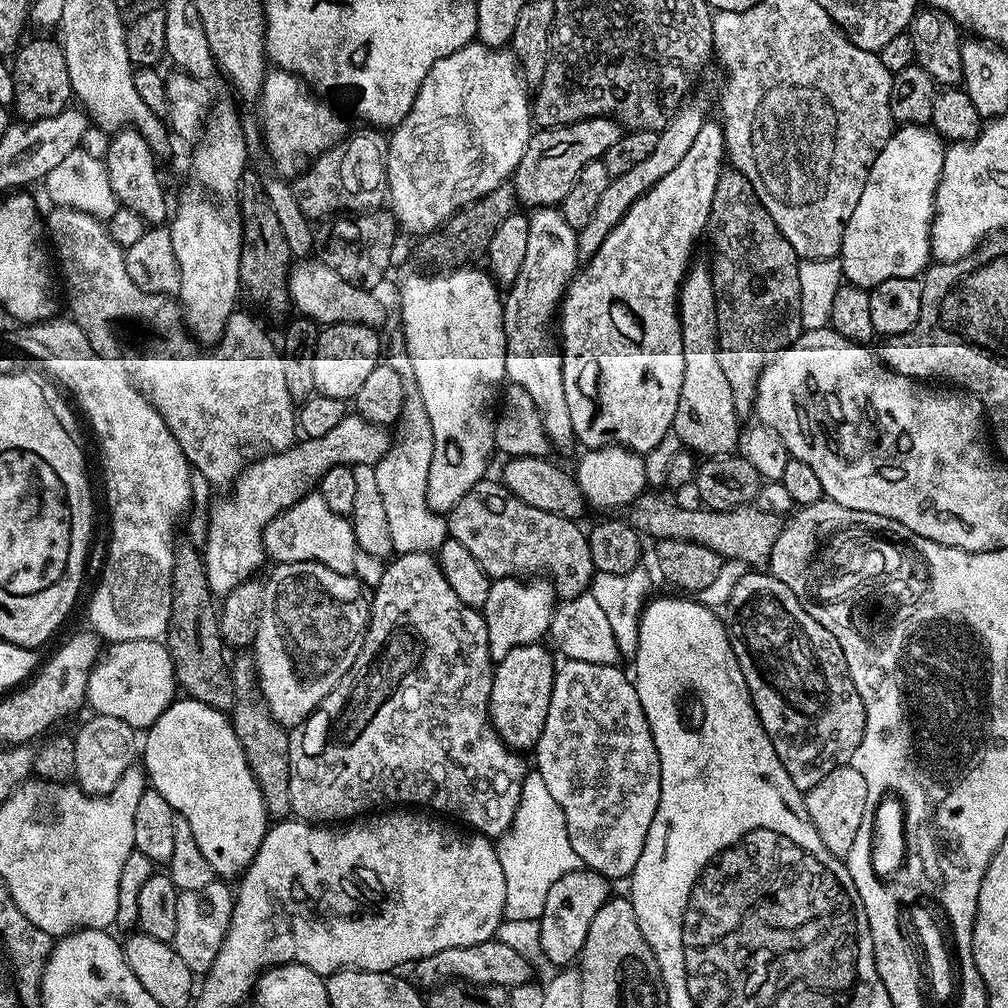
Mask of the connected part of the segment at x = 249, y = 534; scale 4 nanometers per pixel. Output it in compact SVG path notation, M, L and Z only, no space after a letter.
M347 414L334 430L321 437L304 438L283 452L268 454L249 463L236 477L225 500L211 505L208 537L202 543L206 578L212 595L222 598L234 586L253 579L266 561L264 528L291 504L297 504L334 466L371 464L375 466L388 453L390 432L387 427L366 422L355 414Z

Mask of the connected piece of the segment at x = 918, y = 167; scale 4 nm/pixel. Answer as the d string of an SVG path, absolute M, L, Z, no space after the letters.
M922 124L897 127L882 146L866 178L866 190L846 222L838 259L847 283L871 290L890 278L919 277L929 267L932 216L945 147L940 133Z

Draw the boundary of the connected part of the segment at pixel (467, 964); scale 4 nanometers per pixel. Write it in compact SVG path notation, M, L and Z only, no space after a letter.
M493 938L486 942L478 942L478 946L451 948L438 954L430 954L421 960L414 960L410 965L410 979L421 990L439 988L445 982L456 981L466 984L493 984L509 989L515 984L525 984L533 979L532 968L533 961L522 958L517 951Z

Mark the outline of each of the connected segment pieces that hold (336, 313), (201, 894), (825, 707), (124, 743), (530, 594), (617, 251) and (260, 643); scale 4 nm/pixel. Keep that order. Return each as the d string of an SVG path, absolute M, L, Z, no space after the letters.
M315 258L297 259L288 269L288 299L301 316L316 321L321 326L329 324L365 324L379 329L384 320L384 308L369 289L359 288L346 278L334 274L330 266Z
M214 878L210 886L201 886L198 890L186 890L178 895L178 930L174 932L174 938L170 943L176 949L178 958L182 958L182 962L186 962L186 966L190 966L194 974L206 974L210 970L214 958L218 958L218 950L222 950L222 942L228 933L232 921L234 892L231 887L228 889L224 884L227 883Z
M766 570L745 571L744 576L740 577L729 596L726 605L727 612L728 641L732 647L734 658L738 658L738 666L742 666L742 678L746 678L746 686L752 695L752 705L778 754L778 758L786 766L786 774L790 774L794 786L798 786L801 790L813 788L818 786L818 782L822 782L822 778L826 778L826 774L830 774L830 770L851 765L854 750L858 750L858 744L862 742L864 727L866 726L866 710L862 698L859 697L854 688L854 682L851 681L850 674L847 672L844 651L842 646L838 646L834 634L830 634L830 630L826 630L826 626L822 626L822 622L810 618L805 601L796 596L793 589Z
M89 715L89 720L81 726L77 732L74 732L74 766L76 774L75 783L79 784L80 789L90 796L107 796L110 790L126 774L128 768L133 767L135 758L138 756L138 732L131 728L122 718L110 718L109 716Z
M520 578L493 580L490 594L486 594L482 609L486 622L486 638L493 661L506 658L506 654L510 654L514 646L543 641L549 635L553 609L557 604L556 591L551 580L547 578L532 578L527 582Z
M708 119L698 130L694 137L694 143L690 145L690 150L682 157L682 162L662 178L646 194L630 206L630 210L606 234L606 242L598 246L598 250L592 256L587 257L585 266L577 271L568 284L568 289L564 291L564 298L560 301L558 309L558 347L562 358L562 386L566 390L566 406L570 406L570 422L572 423L572 434L577 441L581 440L585 449L607 448L609 446L619 446L627 448L637 454L646 454L662 442L672 432L674 414L678 410L678 398L682 394L682 374L684 373L684 351L682 350L682 330L680 329L680 313L678 311L678 301L680 298L680 285L684 283L684 277L688 275L690 259L688 255L692 252L692 243L701 235L705 235L710 210L714 206L714 190L718 190L718 178L726 171L726 153L724 150L724 125L715 119Z
M313 560L276 564L272 577L267 577L262 598L262 622L258 622L258 638L254 645L256 676L268 703L270 714L286 729L296 728L338 686L342 674L354 666L358 650L362 650L368 629L370 596L355 574L347 576L330 570Z

